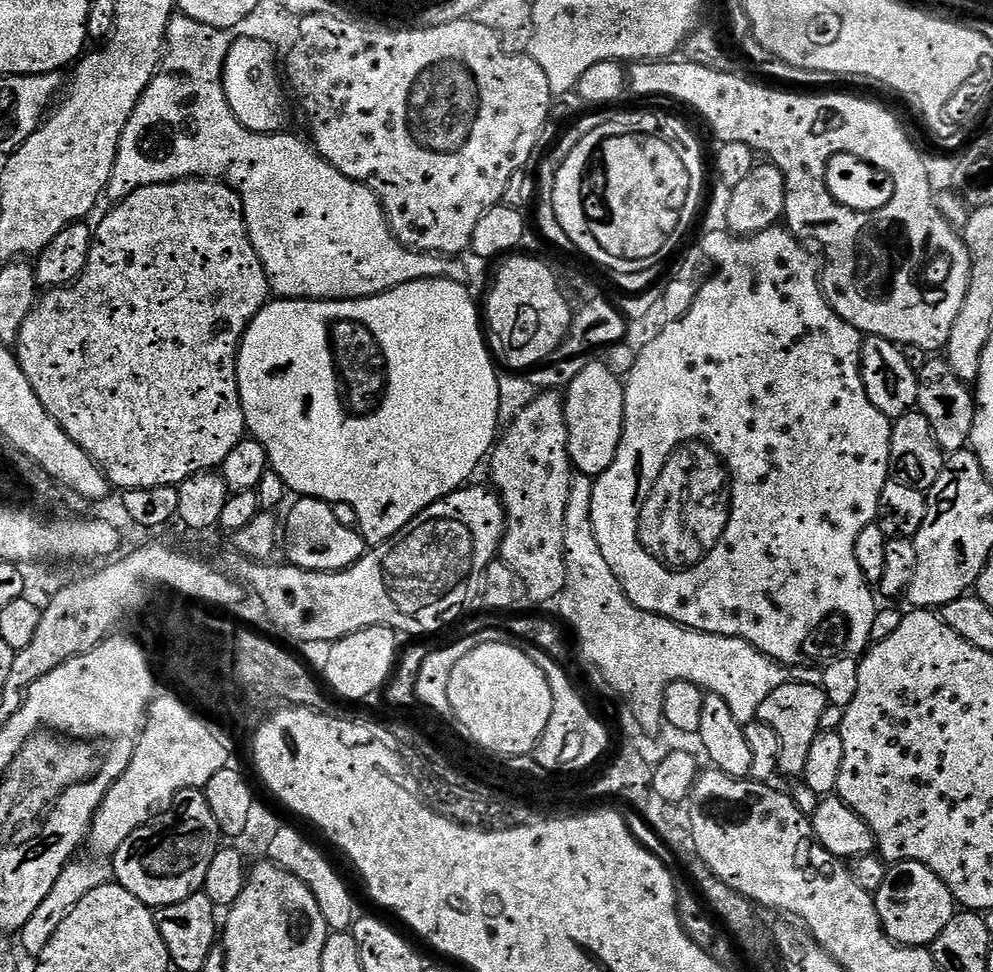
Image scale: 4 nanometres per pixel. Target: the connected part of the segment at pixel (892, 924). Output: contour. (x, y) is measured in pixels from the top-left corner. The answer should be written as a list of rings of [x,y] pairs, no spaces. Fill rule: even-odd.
[[[898,860],[889,867],[882,886],[874,894],[880,925],[894,944],[909,948],[930,946],[946,925],[956,917],[958,905],[950,894],[946,882],[917,860]]]

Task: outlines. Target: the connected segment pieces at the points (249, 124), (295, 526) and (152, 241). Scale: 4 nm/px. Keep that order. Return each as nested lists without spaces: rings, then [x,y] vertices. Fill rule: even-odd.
[[[233,39],[224,63],[224,89],[226,102],[238,118],[238,122],[251,132],[280,134],[288,124],[288,104],[284,101],[286,88],[282,76],[276,73],[278,53],[275,48],[266,46],[266,42],[257,40]]]
[[[305,496],[297,501],[288,512],[288,521],[285,519],[282,524],[282,552],[284,548],[287,563],[307,572],[340,572],[364,557],[364,537],[357,529],[342,526],[327,500]]]
[[[203,178],[151,184],[130,193],[113,208],[116,209],[100,225],[95,225],[90,258],[83,274],[67,288],[45,291],[37,299],[26,322],[22,322],[22,330],[14,345],[16,361],[22,366],[26,378],[30,378],[30,386],[34,386],[34,394],[38,394],[42,406],[46,406],[62,430],[70,434],[86,454],[90,454],[93,462],[108,477],[109,485],[116,487],[117,484],[120,490],[158,486],[174,488],[200,472],[219,469],[226,454],[245,439],[246,425],[236,377],[236,356],[240,353],[240,340],[248,324],[269,303],[268,276],[248,237],[242,200],[229,184]]]

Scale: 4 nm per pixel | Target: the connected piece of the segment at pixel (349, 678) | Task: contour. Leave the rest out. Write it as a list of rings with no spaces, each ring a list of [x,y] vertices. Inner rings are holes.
[[[386,627],[367,628],[366,630],[358,630],[354,634],[350,634],[346,638],[335,641],[327,649],[328,657],[324,660],[324,676],[328,679],[327,687],[337,692],[344,700],[364,700],[367,696],[372,696],[376,691],[383,689],[387,685],[390,677],[393,675],[394,669],[398,663],[398,648],[396,652],[397,633],[393,629]]]

